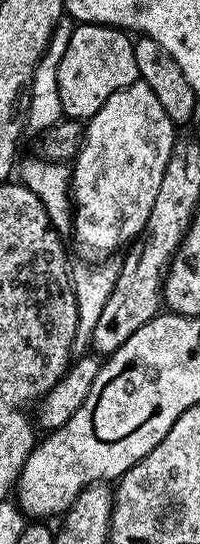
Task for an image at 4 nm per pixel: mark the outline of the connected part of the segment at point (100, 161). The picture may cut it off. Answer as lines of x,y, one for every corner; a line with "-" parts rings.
142,81
129,85
101,109
93,118
86,120
83,129
83,144
70,164
71,202
73,214
71,231
75,235
75,243
87,255
103,255
106,251
126,248
138,239
145,229
145,221
149,221
149,213
153,213
153,201
157,201
157,189
161,189
161,177
165,177
165,165
169,165
169,157
175,148
177,125
165,113
161,101
153,94
153,89

